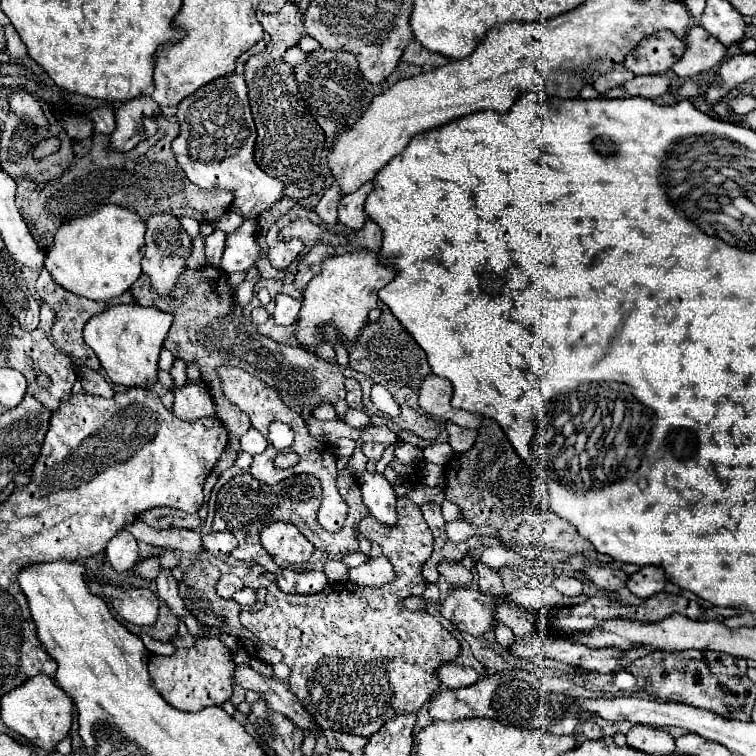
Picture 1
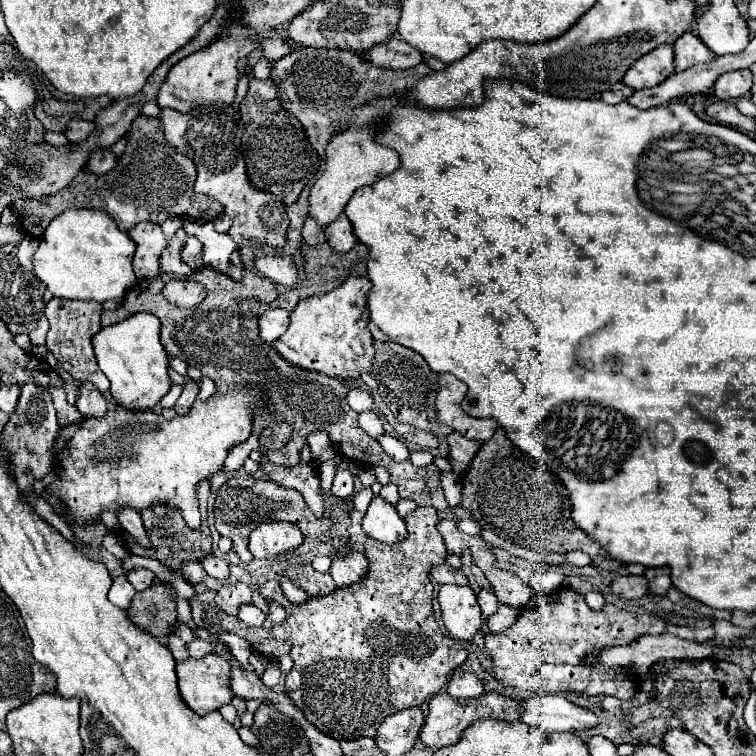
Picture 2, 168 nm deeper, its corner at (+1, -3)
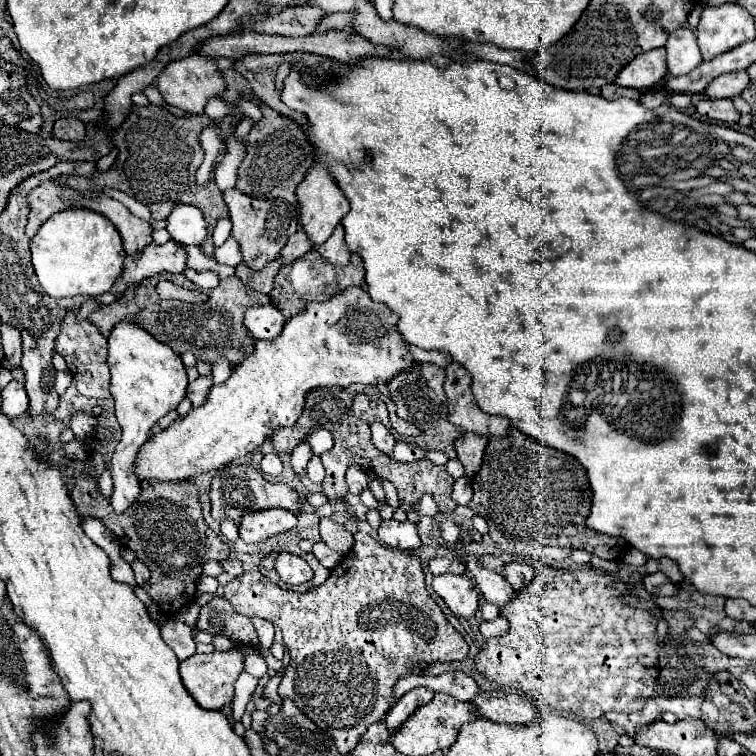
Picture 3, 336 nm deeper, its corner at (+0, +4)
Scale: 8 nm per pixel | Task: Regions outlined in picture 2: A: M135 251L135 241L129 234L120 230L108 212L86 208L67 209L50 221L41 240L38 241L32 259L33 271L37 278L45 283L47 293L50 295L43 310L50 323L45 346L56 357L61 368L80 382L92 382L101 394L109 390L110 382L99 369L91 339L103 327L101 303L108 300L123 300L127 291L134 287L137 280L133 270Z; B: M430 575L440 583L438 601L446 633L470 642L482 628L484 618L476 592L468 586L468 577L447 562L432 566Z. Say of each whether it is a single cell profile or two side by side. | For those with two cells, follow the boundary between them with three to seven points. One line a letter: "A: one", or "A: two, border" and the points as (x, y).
A: two, border (50, 296), (68, 299), (91, 299), (100, 303)
B: two, border (440, 586), (447, 583), (467, 586)

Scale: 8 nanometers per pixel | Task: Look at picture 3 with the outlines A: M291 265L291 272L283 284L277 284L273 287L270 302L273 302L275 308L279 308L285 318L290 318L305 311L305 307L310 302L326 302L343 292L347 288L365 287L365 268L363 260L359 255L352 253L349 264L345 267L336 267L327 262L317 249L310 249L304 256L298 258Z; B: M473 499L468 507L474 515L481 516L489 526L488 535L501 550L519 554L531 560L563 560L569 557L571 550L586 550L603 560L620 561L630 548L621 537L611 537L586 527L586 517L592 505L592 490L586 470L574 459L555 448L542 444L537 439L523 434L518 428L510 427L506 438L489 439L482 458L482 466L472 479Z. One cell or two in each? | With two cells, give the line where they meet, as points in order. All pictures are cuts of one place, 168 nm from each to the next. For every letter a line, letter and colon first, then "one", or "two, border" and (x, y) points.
A: one
B: one

